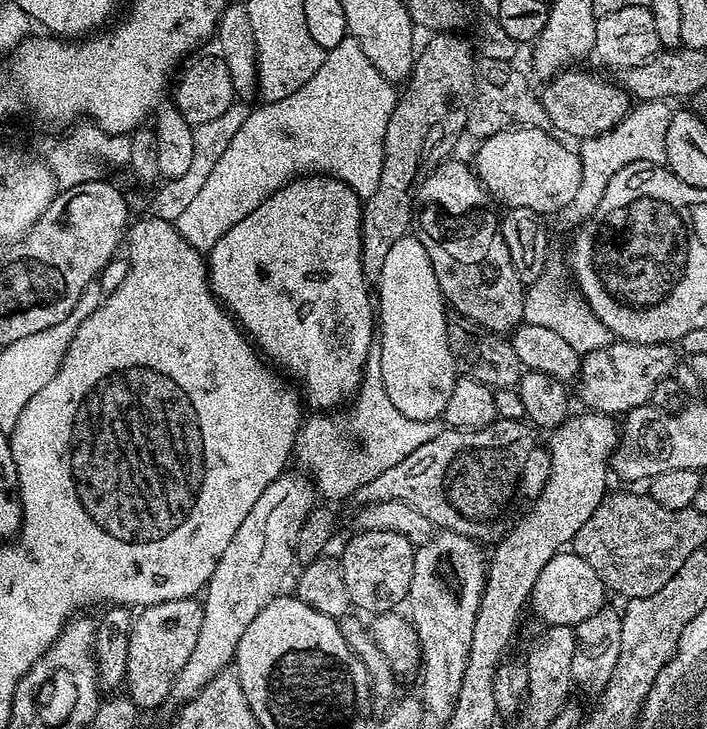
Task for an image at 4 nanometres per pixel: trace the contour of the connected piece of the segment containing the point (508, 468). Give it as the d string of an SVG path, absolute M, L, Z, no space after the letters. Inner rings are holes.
M496 419L490 428L462 430L445 427L430 441L425 442L418 450L409 454L402 462L379 474L373 481L362 486L354 495L357 505L377 504L378 502L406 502L422 514L437 529L446 532L457 532L477 542L495 542L504 535L506 523L504 515L508 507L525 492L528 498L539 496L548 480L550 462L548 449L532 437L534 428L531 423L521 420Z

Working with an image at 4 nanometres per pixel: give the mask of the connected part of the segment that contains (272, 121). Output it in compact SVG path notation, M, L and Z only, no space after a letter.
M345 35L338 46L327 49L322 66L302 90L294 90L290 98L261 103L261 108L253 107L248 113L246 122L238 129L238 134L230 141L230 146L222 153L214 168L207 175L202 190L195 195L185 211L174 221L180 237L191 248L211 250L234 226L234 222L242 222L250 210L258 210L270 194L274 194L289 180L305 174L323 174L335 176L354 194L367 198L378 190L378 178L382 178L382 158L384 157L384 139L386 125L390 122L390 114L394 114L398 92L395 92L393 81L387 80L379 70L366 58L362 46L354 37Z

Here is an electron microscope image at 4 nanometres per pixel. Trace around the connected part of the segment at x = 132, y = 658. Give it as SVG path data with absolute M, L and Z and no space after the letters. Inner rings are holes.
M196 598L149 604L147 608L141 608L135 613L132 629L128 635L128 661L124 678L126 695L135 702L137 709L156 708L164 699L167 701L171 697L174 678L182 674L190 653L194 651L194 646L198 643L198 630L202 630L203 613L201 601Z

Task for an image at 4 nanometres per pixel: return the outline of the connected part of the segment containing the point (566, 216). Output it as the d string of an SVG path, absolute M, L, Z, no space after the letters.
M641 101L629 109L618 126L602 135L592 136L588 140L581 141L578 151L582 162L582 184L578 186L578 192L574 194L573 202L570 202L564 209L562 219L566 223L572 224L571 226L581 225L588 220L594 210L598 208L610 178L618 170L637 164L665 165L666 133L672 113L671 105L667 101Z

